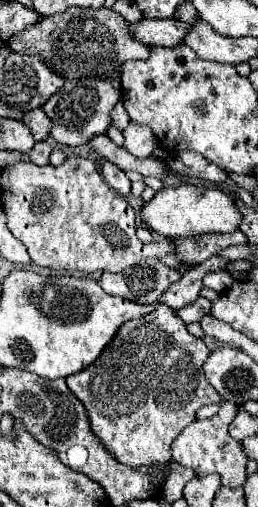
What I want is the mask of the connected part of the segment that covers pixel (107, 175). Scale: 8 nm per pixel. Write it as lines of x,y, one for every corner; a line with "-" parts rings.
103,164
103,178
109,182
111,188
115,188
121,196
127,196
131,194
131,182
129,178
119,170
119,168
113,168
113,164

